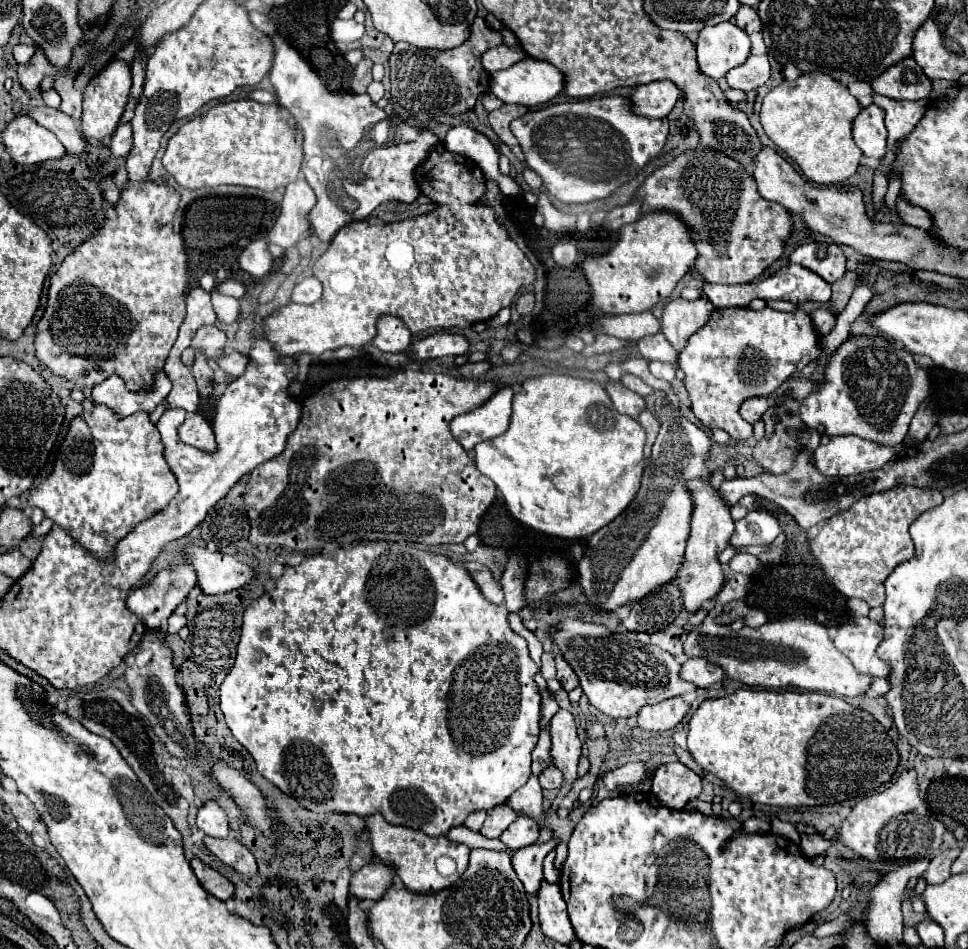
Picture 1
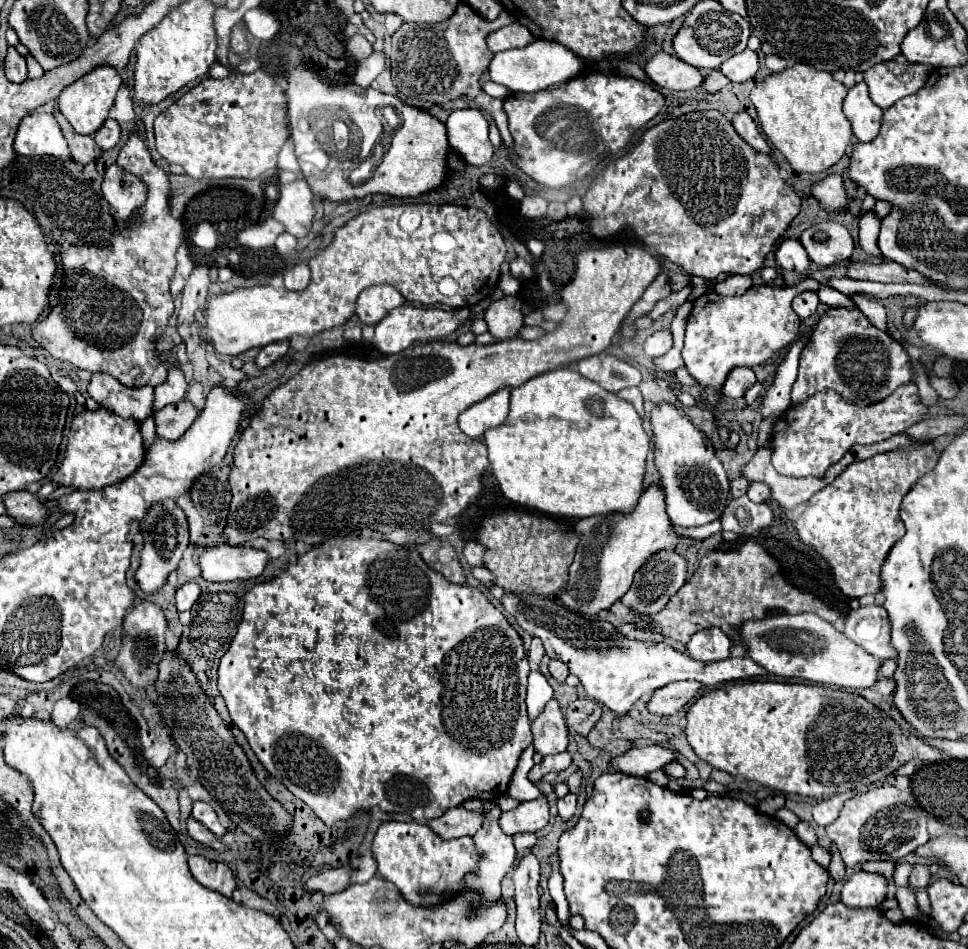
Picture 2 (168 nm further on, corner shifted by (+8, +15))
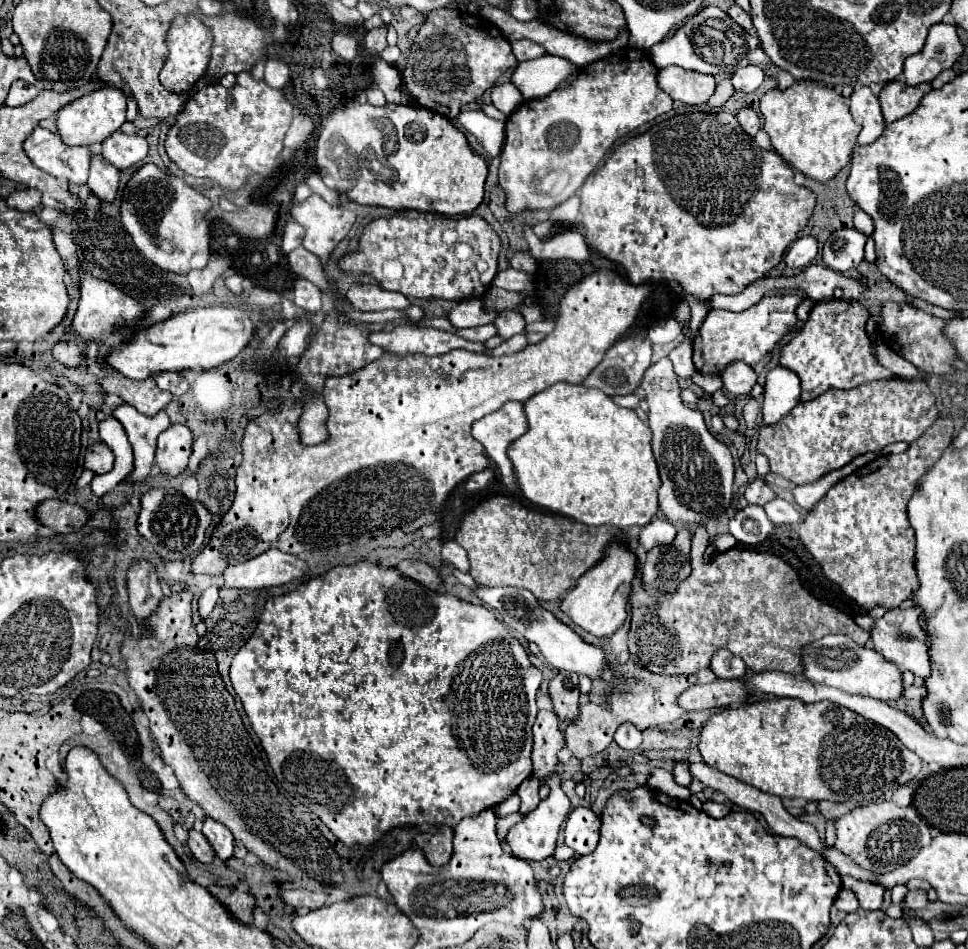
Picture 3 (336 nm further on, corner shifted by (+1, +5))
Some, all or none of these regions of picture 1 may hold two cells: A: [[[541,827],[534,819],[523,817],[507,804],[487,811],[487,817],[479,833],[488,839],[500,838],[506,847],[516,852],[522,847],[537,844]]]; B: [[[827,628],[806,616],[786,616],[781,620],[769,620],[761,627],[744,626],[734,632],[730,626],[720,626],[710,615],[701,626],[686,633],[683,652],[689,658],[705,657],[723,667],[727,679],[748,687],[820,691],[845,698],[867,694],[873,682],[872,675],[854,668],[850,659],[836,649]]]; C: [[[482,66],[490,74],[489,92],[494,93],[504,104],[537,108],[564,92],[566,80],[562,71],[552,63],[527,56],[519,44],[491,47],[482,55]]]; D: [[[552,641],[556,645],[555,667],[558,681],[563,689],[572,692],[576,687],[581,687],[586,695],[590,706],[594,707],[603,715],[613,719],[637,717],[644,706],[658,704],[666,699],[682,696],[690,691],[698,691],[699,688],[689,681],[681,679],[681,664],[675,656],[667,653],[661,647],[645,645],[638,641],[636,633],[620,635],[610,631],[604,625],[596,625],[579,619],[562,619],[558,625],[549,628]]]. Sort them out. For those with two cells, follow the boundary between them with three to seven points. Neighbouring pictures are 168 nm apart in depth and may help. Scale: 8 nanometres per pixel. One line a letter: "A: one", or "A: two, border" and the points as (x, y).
A: two, border (520, 815), (499, 835), (500, 837)
B: one
C: two, border (526, 56), (510, 66), (490, 74)
D: two, border (556, 651), (573, 671), (579, 685)

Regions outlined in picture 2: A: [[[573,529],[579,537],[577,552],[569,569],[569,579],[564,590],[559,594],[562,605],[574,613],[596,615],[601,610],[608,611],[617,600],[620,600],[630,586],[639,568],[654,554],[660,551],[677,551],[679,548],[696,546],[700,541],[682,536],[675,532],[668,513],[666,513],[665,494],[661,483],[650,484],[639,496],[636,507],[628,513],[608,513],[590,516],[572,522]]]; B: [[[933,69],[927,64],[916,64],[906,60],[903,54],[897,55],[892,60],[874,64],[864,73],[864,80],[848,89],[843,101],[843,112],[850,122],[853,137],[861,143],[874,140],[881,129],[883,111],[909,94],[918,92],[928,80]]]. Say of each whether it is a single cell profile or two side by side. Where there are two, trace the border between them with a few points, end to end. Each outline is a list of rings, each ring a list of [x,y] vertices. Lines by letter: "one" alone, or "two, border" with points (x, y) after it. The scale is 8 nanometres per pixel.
A: one
B: two, border (863, 80), (867, 86), (869, 97), (883, 110)

